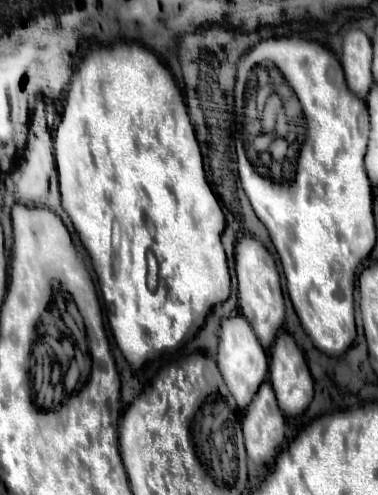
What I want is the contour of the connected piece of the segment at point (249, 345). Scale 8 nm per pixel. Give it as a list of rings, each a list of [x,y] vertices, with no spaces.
[[[234,315],[232,319],[222,321],[216,365],[222,373],[222,379],[230,391],[230,395],[236,399],[236,409],[240,413],[244,413],[248,409],[252,397],[256,395],[256,391],[268,377],[268,353],[262,349],[260,341],[252,333],[252,327],[248,325],[248,321],[244,321],[242,315]]]

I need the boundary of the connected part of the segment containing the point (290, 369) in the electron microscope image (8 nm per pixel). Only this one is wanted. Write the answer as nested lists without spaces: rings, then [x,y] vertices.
[[[282,331],[276,337],[274,347],[270,349],[270,385],[274,389],[274,395],[276,395],[276,401],[282,409],[282,413],[286,417],[302,415],[314,397],[314,381],[312,381],[312,375],[308,371],[306,359],[304,359],[302,351],[298,349],[294,337],[286,331]]]

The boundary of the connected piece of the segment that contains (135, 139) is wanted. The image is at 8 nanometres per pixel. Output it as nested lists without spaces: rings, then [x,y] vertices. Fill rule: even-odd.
[[[114,45],[114,47],[100,47],[94,49],[92,53],[86,55],[86,59],[80,63],[80,67],[74,71],[70,85],[66,87],[66,99],[64,99],[64,109],[60,115],[60,125],[54,135],[54,159],[56,159],[56,171],[58,171],[58,181],[60,181],[60,199],[62,199],[62,209],[68,213],[72,227],[86,249],[92,269],[98,279],[98,291],[102,297],[102,309],[104,317],[110,325],[112,337],[116,347],[120,349],[124,361],[128,363],[132,373],[138,373],[144,365],[151,359],[155,359],[165,350],[177,348],[180,344],[186,343],[190,337],[194,337],[202,327],[204,319],[208,313],[222,301],[230,297],[230,275],[228,275],[228,263],[226,263],[226,253],[222,247],[222,231],[226,227],[226,215],[218,205],[216,195],[212,193],[206,173],[204,173],[204,163],[202,155],[198,149],[198,141],[194,135],[194,127],[188,119],[186,105],[182,101],[182,95],[174,83],[174,77],[170,71],[158,61],[158,57],[140,47],[140,45]],[[146,251],[152,251],[158,259],[160,267],[160,281],[158,287],[164,291],[150,291],[146,285]]]

